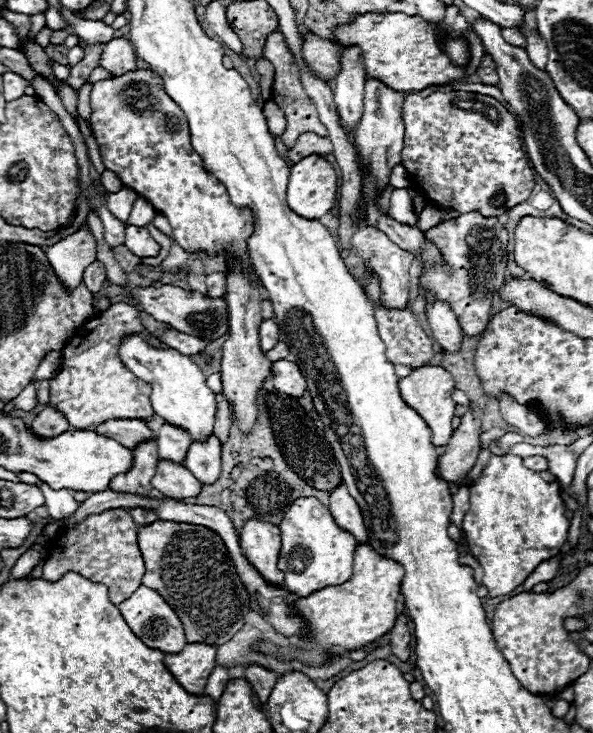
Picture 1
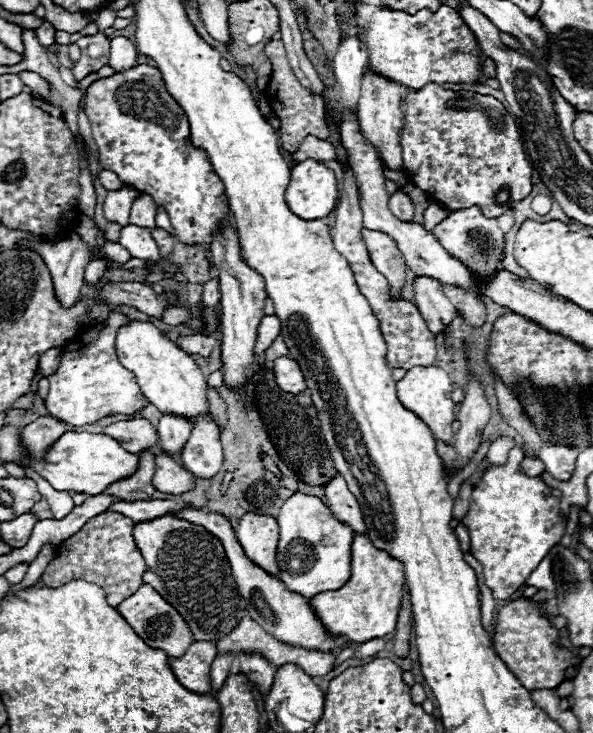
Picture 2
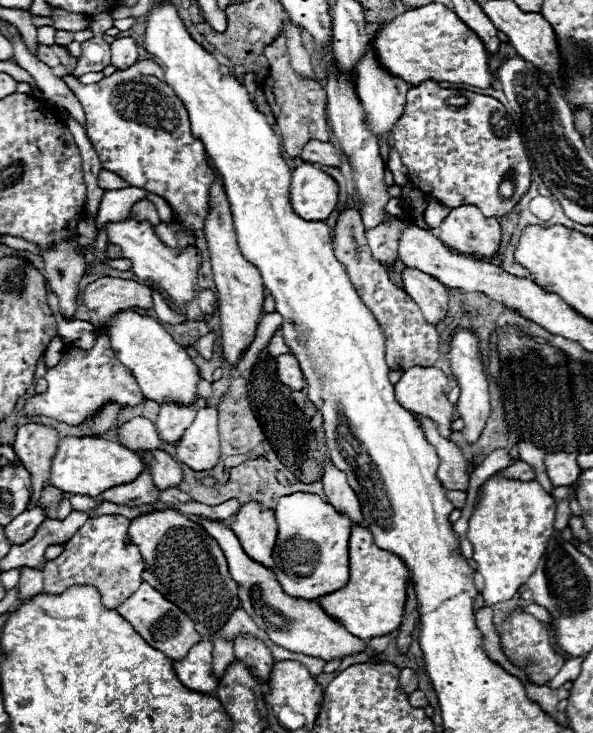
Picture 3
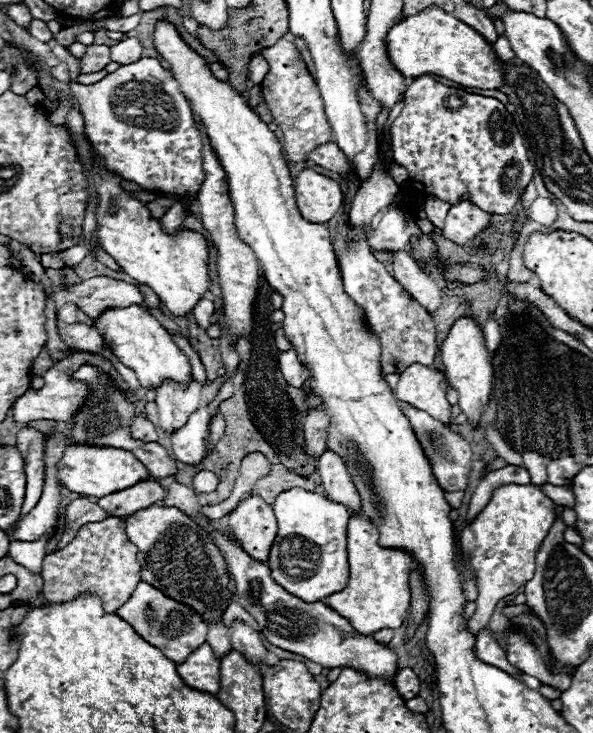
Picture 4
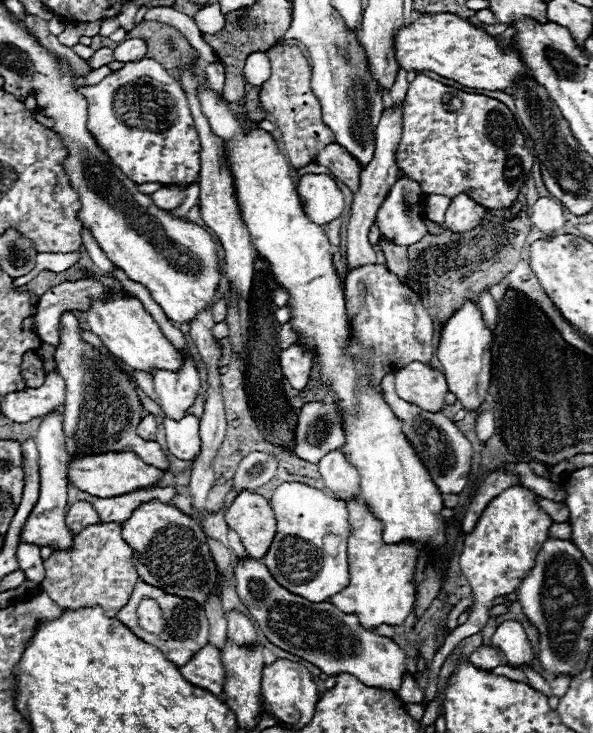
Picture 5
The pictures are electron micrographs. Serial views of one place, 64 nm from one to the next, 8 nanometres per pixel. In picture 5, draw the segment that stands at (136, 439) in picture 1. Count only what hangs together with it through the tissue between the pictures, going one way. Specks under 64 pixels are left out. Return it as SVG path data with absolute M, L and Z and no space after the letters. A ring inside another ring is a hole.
M148 414L146 418L140 420L138 424L138 436L142 436L144 440L154 440L156 438L156 428L158 428L158 422L152 414Z

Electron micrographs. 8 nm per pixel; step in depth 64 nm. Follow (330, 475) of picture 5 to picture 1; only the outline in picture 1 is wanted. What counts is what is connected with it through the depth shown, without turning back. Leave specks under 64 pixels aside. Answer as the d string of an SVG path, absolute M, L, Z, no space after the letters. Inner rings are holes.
M344 482L330 492L328 510L340 528L346 528L350 534L354 534L358 542L368 542L368 532L366 532L362 512L356 500L348 494L348 488Z

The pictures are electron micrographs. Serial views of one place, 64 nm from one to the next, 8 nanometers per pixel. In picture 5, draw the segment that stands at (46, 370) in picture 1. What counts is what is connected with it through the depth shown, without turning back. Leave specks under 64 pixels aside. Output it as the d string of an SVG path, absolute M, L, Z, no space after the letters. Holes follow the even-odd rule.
M94 280L62 282L44 292L36 304L36 312L22 322L22 330L32 330L46 344L56 346L60 316L68 310L86 310L90 296L102 296L102 286Z

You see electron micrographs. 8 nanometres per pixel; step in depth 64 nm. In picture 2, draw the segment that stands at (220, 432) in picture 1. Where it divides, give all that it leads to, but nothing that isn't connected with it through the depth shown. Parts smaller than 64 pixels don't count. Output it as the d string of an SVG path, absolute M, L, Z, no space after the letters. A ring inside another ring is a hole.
M212 386L206 388L206 400L208 400L208 408L210 408L210 412L214 414L216 424L222 428L222 426L226 424L226 404L224 404L224 400L216 394L216 390L214 390Z

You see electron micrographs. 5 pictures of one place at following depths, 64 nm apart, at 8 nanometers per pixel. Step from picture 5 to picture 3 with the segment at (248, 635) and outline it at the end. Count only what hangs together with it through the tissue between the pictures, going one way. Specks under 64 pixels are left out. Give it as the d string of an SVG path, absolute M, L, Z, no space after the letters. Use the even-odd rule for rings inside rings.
M236 636L234 640L234 654L264 682L268 680L270 668L272 668L272 654L264 646L262 640L256 636Z

